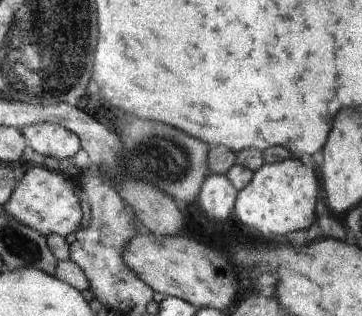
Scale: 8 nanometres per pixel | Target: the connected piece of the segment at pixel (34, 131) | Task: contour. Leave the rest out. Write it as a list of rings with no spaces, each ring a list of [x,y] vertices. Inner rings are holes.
[[[38,123],[28,125],[21,130],[27,141],[27,146],[34,152],[55,160],[74,157],[80,151],[80,139],[75,132],[56,123]]]

